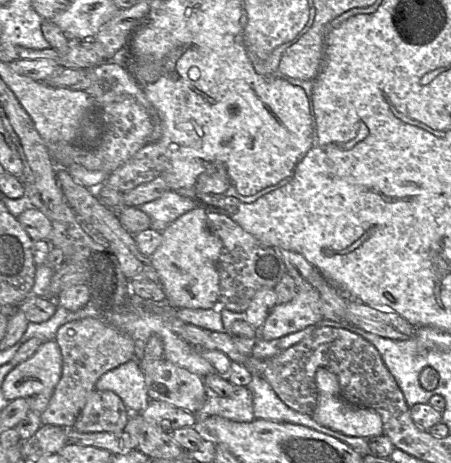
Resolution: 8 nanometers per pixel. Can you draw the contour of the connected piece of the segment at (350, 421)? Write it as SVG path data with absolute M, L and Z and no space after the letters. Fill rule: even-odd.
M318 368L315 374L318 388L318 403L311 417L317 423L351 437L369 438L383 434L381 416L371 408L348 403L341 396L337 376L325 368Z

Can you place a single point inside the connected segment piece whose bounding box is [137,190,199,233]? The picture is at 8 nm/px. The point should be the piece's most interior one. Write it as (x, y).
(164, 210)

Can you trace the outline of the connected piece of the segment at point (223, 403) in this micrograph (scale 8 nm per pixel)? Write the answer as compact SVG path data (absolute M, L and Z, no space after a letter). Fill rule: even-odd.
M238 387L229 397L209 394L196 415L200 421L217 415L235 422L252 422L255 419L252 392L247 387Z

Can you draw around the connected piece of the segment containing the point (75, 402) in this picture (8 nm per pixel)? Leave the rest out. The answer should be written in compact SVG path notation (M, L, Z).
M86 317L62 325L54 340L62 355L62 374L47 408L40 414L42 425L73 428L98 379L106 372L136 359L136 346L126 333L106 321Z

